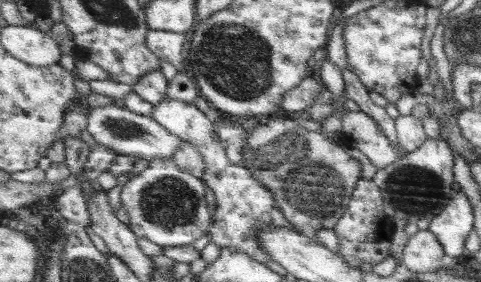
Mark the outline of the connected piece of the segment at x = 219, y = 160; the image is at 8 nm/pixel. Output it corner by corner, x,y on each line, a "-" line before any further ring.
168,97
157,106
154,117
175,135
183,137
184,141
194,143
205,156
207,169
204,180
208,187
214,189
218,201
218,212
210,233
211,241
222,250
233,248
248,253
258,262
270,266
274,257
260,243
260,233
265,228
293,228
298,231
285,215
284,209
277,203
276,193
263,181
259,181
252,170
243,163
235,164
233,160
229,160
227,145
220,140
215,131
215,123
194,103

